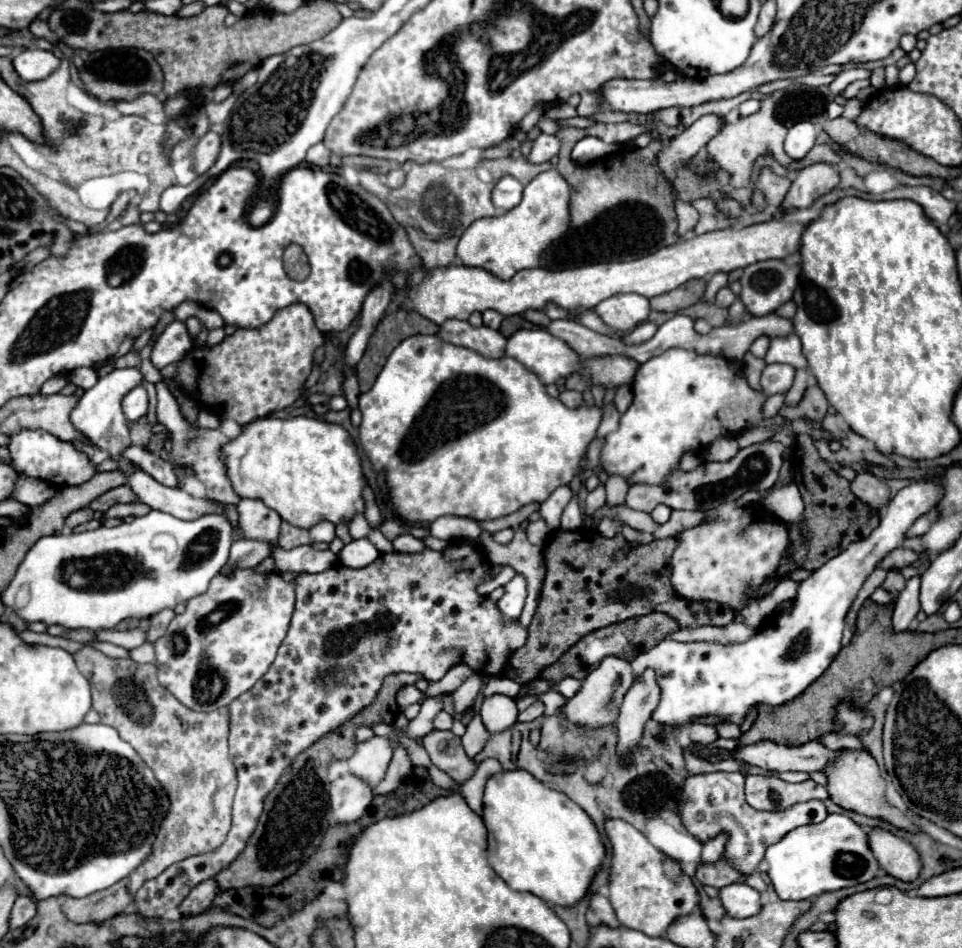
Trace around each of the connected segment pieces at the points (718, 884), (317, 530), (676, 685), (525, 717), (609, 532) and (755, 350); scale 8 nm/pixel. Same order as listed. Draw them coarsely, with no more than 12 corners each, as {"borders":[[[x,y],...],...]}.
{"borders":[[[724,857],[702,863],[696,879],[722,889],[736,883],[740,873]],[[322,521],[310,529],[312,541],[330,543],[334,525]],[[896,493],[864,541],[798,585],[780,621],[742,643],[662,639],[652,721],[742,725],[794,701],[842,649],[874,565],[940,499]],[[536,700],[518,715],[518,721],[532,721],[544,714],[544,704]],[[602,517],[598,531],[604,537],[616,537],[622,523],[612,517]],[[758,337],[750,353],[754,357],[764,357],[768,351],[768,337]]]}

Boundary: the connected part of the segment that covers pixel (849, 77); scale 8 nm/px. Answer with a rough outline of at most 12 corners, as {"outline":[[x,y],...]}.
{"outline":[[866,69],[842,71],[830,89],[840,95],[852,81],[868,79]]}

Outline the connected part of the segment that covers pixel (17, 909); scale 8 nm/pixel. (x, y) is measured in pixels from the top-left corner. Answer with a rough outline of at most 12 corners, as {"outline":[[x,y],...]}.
{"outline":[[18,897],[10,913],[10,931],[36,915],[30,897]]}

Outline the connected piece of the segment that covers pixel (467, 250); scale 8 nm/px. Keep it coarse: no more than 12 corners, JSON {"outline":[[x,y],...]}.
{"outline":[[556,169],[518,207],[478,219],[456,249],[462,265],[504,279],[538,267],[568,231],[570,185]]}

